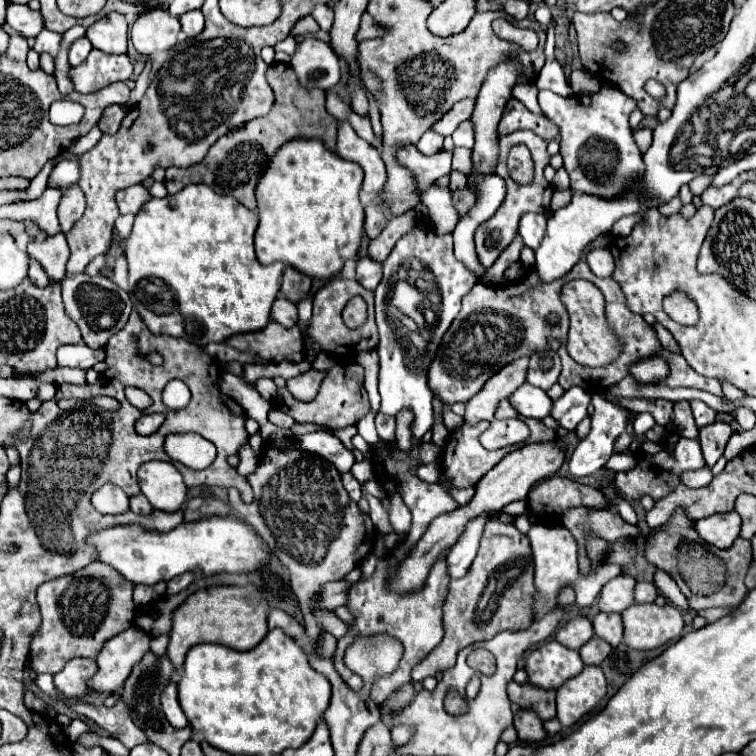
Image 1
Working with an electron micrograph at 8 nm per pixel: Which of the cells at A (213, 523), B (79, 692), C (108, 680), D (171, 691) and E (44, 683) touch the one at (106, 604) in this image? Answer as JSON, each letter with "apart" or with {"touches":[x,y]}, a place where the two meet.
{"A":{"touches":[117,571]},"B":{"touches":[71,659]},"C":{"touches":[111,637]},"D":"apart","E":{"touches":[41,673]}}

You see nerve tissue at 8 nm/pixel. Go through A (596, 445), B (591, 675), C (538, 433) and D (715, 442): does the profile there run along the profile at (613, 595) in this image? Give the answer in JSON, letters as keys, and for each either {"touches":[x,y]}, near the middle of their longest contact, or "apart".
{"A":"apart","B":"apart","C":"apart","D":"apart"}

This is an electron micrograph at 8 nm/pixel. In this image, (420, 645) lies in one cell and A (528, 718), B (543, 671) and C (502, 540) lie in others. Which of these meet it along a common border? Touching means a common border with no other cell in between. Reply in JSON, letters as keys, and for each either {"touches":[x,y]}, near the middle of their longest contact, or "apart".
{"A":"apart","B":"apart","C":{"touches":[442,633]}}

